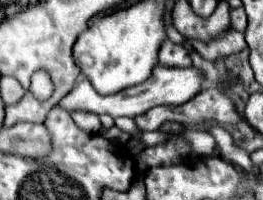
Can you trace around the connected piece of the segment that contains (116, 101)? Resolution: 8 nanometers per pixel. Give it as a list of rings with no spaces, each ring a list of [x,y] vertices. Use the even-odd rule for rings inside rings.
[[[157,64],[153,68],[153,74],[151,78],[147,78],[143,84],[139,86],[131,86],[131,88],[125,88],[117,94],[109,94],[109,96],[101,96],[93,90],[93,86],[89,86],[89,82],[83,78],[77,82],[77,86],[59,102],[59,106],[63,106],[65,110],[73,112],[73,110],[87,110],[87,112],[93,112],[93,114],[109,114],[113,118],[117,116],[129,116],[129,118],[135,118],[139,114],[145,114],[147,110],[155,108],[155,106],[161,106],[161,104],[169,104],[169,106],[181,106],[185,102],[189,102],[193,96],[197,96],[201,90],[203,90],[203,80],[205,80],[205,74],[195,68],[195,66],[189,66],[189,68],[169,68],[169,66],[161,66]]]

